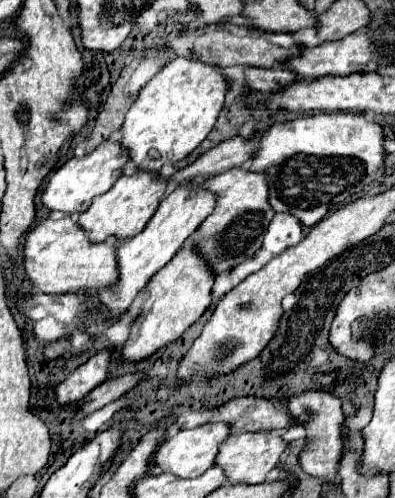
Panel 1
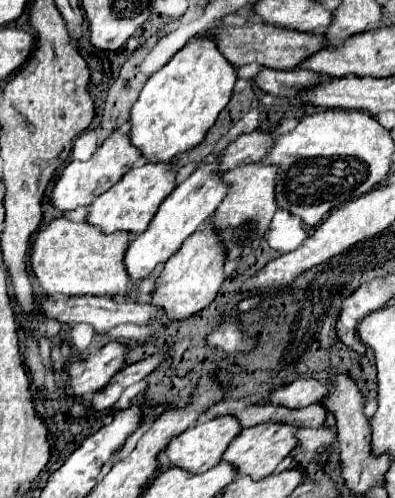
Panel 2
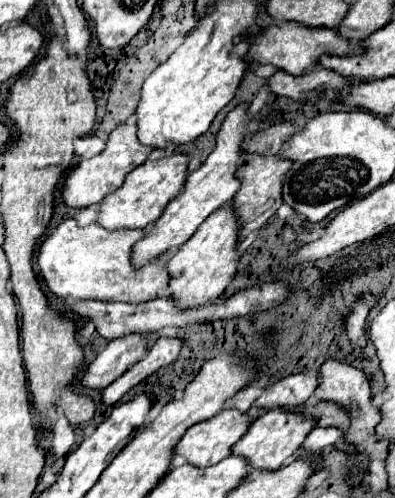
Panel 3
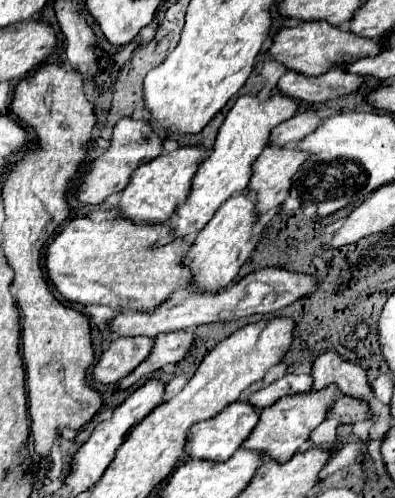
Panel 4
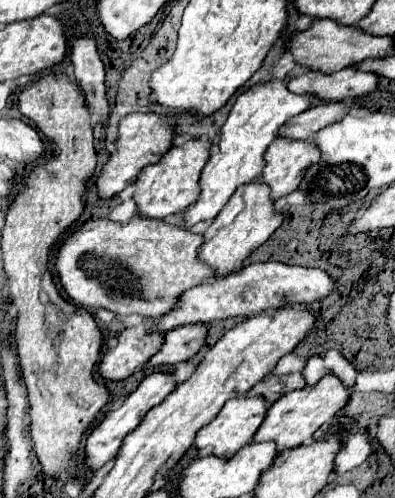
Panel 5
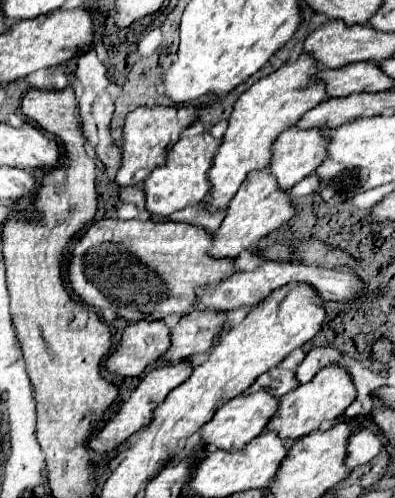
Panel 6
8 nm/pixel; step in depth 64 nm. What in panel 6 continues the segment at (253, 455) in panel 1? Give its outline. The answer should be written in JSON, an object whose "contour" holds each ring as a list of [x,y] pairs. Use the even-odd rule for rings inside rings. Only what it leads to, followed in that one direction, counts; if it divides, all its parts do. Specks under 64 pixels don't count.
{"contour":[[[346,366],[344,368],[322,368],[308,384],[300,384],[300,388],[280,398],[278,414],[270,420],[266,430],[278,432],[280,438],[298,440],[300,436],[306,436],[312,430],[318,430],[318,426],[324,420],[338,418],[356,400],[356,394],[358,392],[352,382],[352,374]]]}

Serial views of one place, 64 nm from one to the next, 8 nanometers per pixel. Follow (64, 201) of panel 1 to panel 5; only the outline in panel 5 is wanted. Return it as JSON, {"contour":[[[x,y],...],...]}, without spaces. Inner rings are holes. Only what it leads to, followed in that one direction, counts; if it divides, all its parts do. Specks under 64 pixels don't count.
{"contour":[[[132,112],[120,122],[118,142],[116,142],[118,150],[116,150],[116,154],[112,154],[108,158],[108,162],[104,164],[104,168],[100,170],[100,176],[96,180],[100,198],[110,198],[110,196],[122,192],[124,188],[132,186],[144,166],[156,164],[156,160],[160,160],[160,156],[164,156],[164,152],[172,146],[172,140],[176,134],[176,126],[174,126],[176,118],[178,116],[160,116],[156,112]]]}

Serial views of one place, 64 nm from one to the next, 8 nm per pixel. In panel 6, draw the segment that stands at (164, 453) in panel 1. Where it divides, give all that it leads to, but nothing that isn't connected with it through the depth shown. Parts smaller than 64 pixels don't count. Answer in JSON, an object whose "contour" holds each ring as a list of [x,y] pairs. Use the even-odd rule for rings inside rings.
{"contour":[[[260,390],[248,396],[236,396],[228,400],[210,422],[202,426],[202,442],[214,444],[222,450],[240,450],[264,432],[264,424],[268,424],[268,416],[272,416],[272,412],[276,412],[276,396],[272,396],[268,390]]]}

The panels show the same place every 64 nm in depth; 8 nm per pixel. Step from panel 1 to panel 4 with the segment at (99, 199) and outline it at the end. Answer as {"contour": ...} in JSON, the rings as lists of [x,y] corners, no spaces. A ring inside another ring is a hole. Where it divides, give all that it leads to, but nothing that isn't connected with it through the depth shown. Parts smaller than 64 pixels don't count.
{"contour":[[[180,146],[170,154],[162,154],[148,164],[142,164],[134,174],[130,184],[126,186],[120,202],[116,204],[122,210],[122,216],[134,220],[136,224],[150,222],[166,222],[172,212],[176,212],[176,204],[188,198],[188,190],[192,190],[192,176],[196,174],[198,164],[208,156],[204,146]]]}

